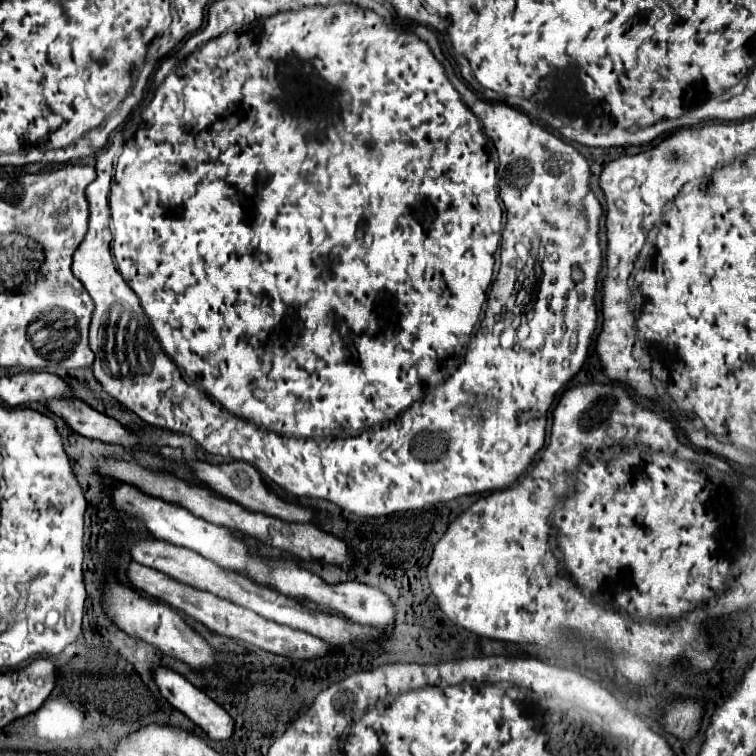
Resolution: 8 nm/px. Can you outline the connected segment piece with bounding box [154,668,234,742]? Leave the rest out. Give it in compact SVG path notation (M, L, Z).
M156 668L154 680L162 692L162 696L182 714L186 714L196 726L200 726L208 738L220 742L228 740L234 734L232 716L210 700L202 690L194 688L184 676L168 670Z

